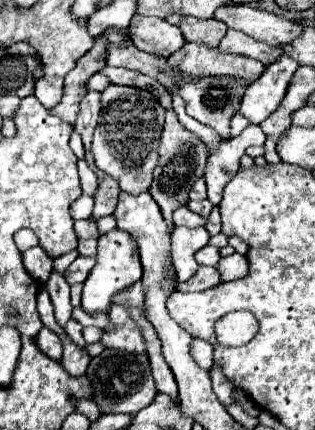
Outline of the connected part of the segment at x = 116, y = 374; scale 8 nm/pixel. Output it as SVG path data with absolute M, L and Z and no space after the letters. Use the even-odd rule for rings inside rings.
M104 350L98 358L92 358L86 376L90 378L94 386L94 400L100 406L102 414L136 414L140 408L146 408L156 392L154 392L154 380L150 372L148 356L134 354L134 352L122 352L122 350Z

